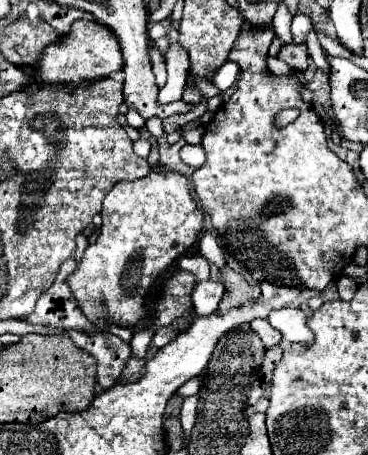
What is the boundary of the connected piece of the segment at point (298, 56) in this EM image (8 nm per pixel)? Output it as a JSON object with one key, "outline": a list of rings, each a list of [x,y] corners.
{"outline":[[[285,44],[281,48],[281,52],[279,52],[279,58],[285,60],[297,72],[307,70],[309,54],[307,54],[307,46],[305,44]]]}

